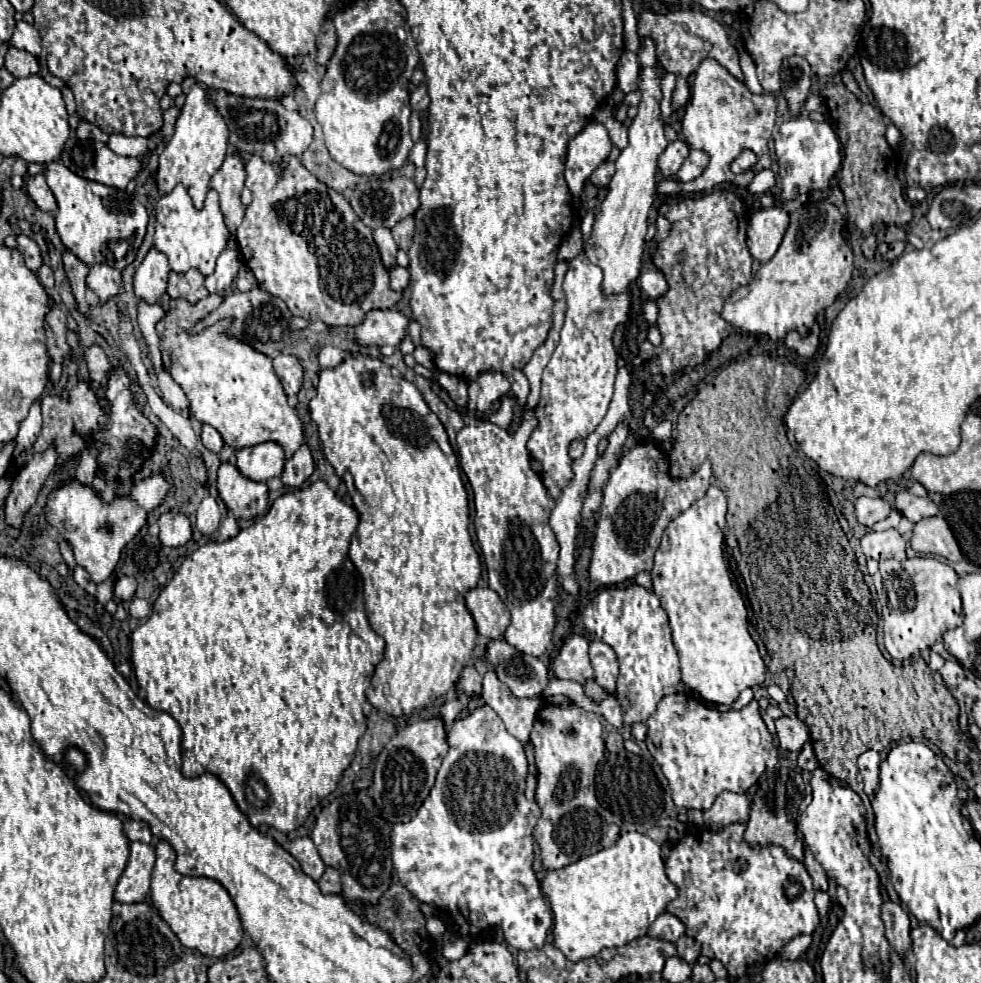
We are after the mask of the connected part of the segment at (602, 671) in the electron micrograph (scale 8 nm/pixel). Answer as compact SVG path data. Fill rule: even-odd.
M595 639L589 643L589 657L595 669L595 681L601 687L605 687L607 693L615 693L615 679L619 675L619 663L615 651L607 643Z

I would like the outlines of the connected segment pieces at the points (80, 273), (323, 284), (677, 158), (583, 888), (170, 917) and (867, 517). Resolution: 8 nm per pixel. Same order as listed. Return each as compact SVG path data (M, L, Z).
M69 251L63 255L63 267L65 267L67 279L69 279L69 285L71 285L71 293L73 293L75 303L77 303L77 311L81 315L87 315L89 303L85 299L85 291L87 291L85 277L89 273L89 267L83 261L77 261L77 257L73 257L73 253L69 253Z
M251 157L245 165L247 179L245 187L253 193L253 201L245 211L241 229L237 229L237 247L243 255L243 261L253 271L259 287L279 297L287 303L293 315L299 315L307 321L321 319L323 323L337 325L359 325L365 321L367 313L373 309L391 309L401 293L391 291L389 273L383 263L379 265L379 251L375 249L373 233L361 223L351 205L343 199L341 193L321 185L295 157L287 157L287 169L279 177L279 167L275 163L265 163L261 157Z
M673 141L667 145L665 153L659 157L659 173L663 179L675 177L675 173L679 171L679 167L683 165L683 161L689 155L689 147L683 141Z
M621 833L613 847L601 849L595 855L583 857L567 867L547 871L545 879L541 881L541 889L553 911L553 945L573 963L595 957L605 947L621 947L637 937L647 935L649 925L661 913L665 913L667 905L677 897L679 891L677 885L665 875L661 847L651 837L641 833Z
M157 841L155 845L157 861L151 877L151 901L159 915L167 921L171 931L179 937L179 941L189 947L197 949L205 957L221 959L227 953L233 953L241 939L243 927L225 887L207 877L183 877L175 871L175 851L169 843Z
M859 497L855 501L855 513L857 513L857 521L865 527L889 517L891 513L891 505L879 497L871 499L871 497Z

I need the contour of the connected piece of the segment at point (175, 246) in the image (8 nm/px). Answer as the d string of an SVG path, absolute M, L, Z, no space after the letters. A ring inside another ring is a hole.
M177 185L173 193L163 195L155 207L157 225L155 225L155 249L165 253L169 259L169 267L175 273L185 273L189 269L199 269L203 275L211 275L215 269L215 261L219 253L227 247L225 237L225 221L219 209L219 197L215 191L207 193L205 207L197 211L191 203L183 185Z

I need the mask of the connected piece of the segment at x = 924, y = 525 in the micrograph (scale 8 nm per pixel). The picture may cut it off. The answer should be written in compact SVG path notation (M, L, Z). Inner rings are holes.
M941 515L929 517L929 519L921 519L915 529L913 529L913 537L911 537L911 547L917 553L931 553L931 555L939 555L945 557L949 561L961 561L961 549L947 525L947 521Z

